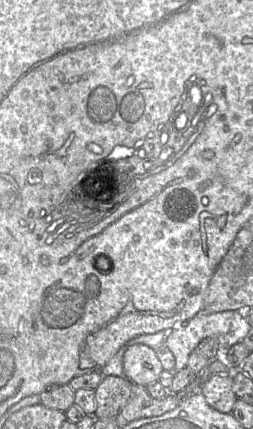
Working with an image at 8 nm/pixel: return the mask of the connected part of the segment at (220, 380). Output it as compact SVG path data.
M215 374L201 388L207 403L221 413L231 413L237 397L233 391L232 374Z

